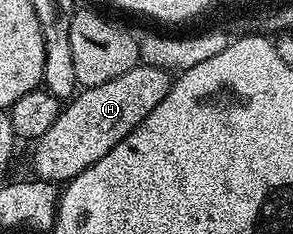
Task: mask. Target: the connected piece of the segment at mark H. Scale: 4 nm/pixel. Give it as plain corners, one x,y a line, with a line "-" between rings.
139,65
128,69
128,73
120,73
120,77
112,77
112,81
104,81
104,85
96,85
79,90
74,98
63,106
62,112
52,121
48,133
44,133
33,144
34,171
39,180
65,185
76,178
84,169
94,167
108,149
120,145
128,133
170,91
171,72
159,67

